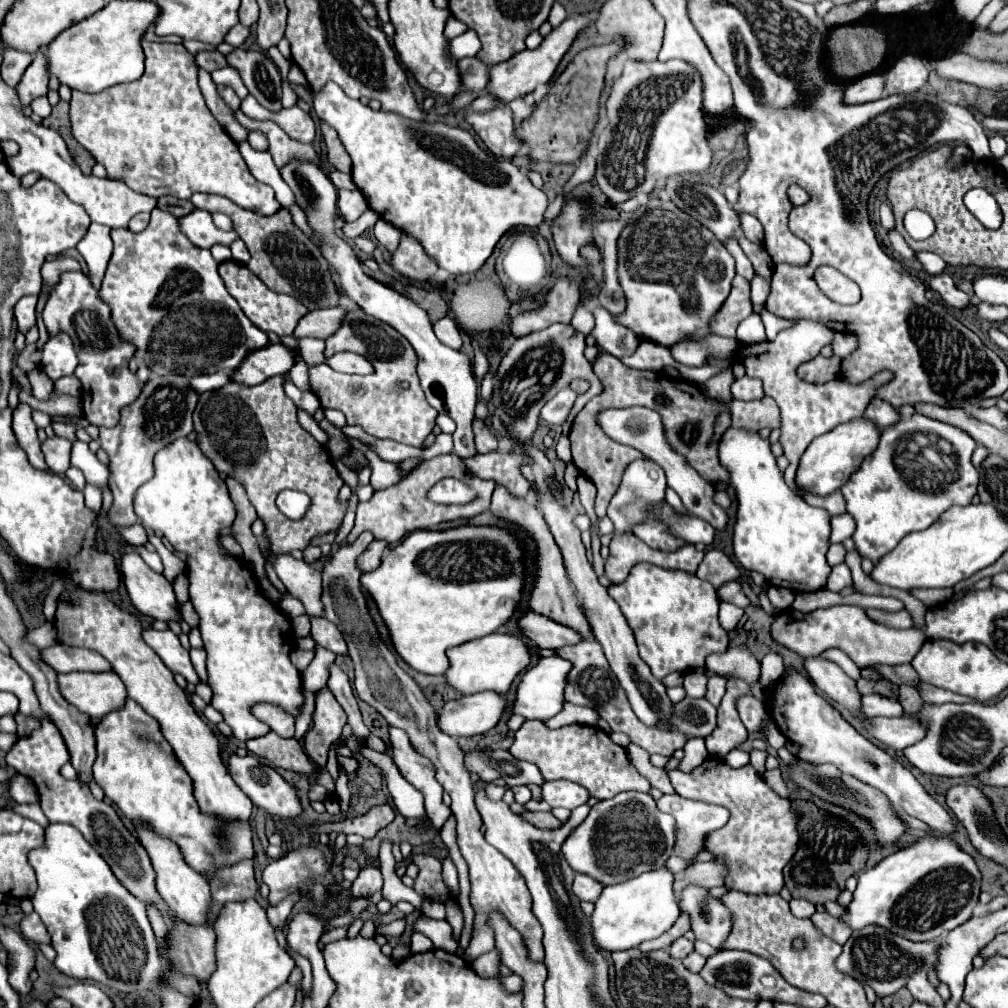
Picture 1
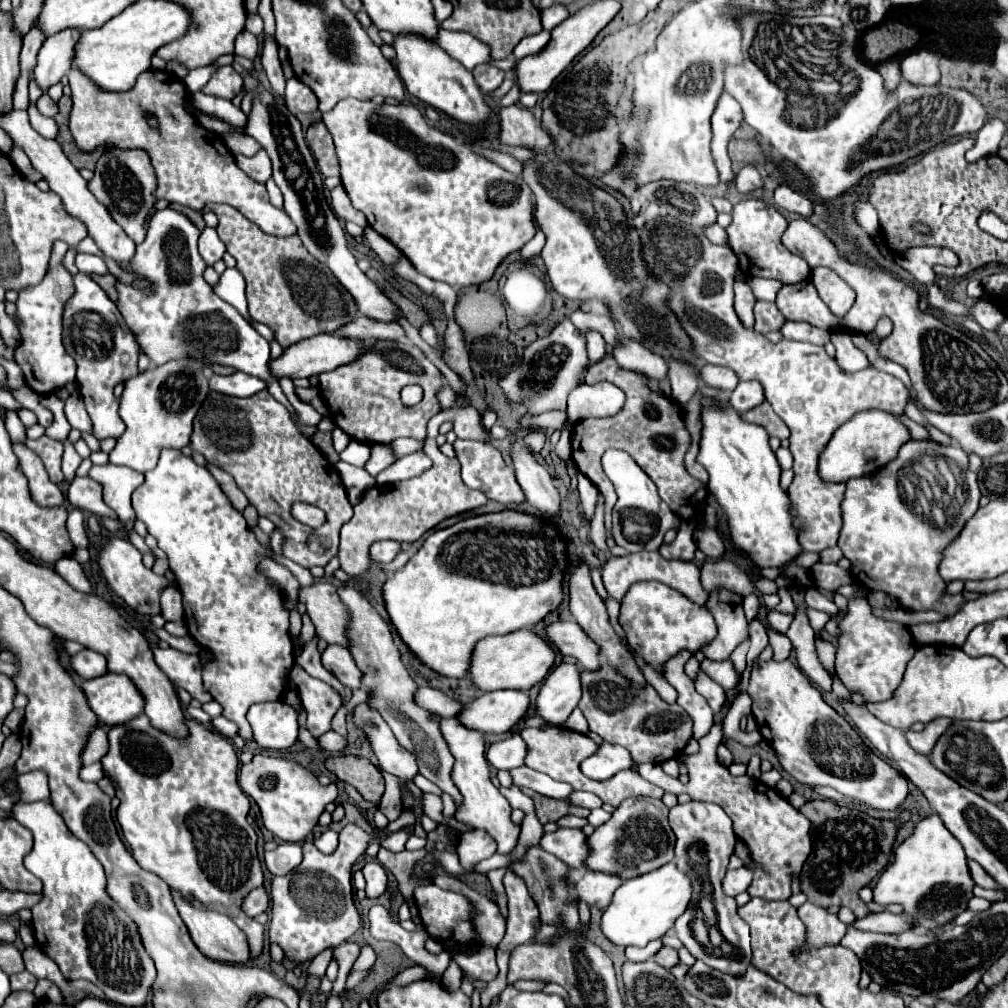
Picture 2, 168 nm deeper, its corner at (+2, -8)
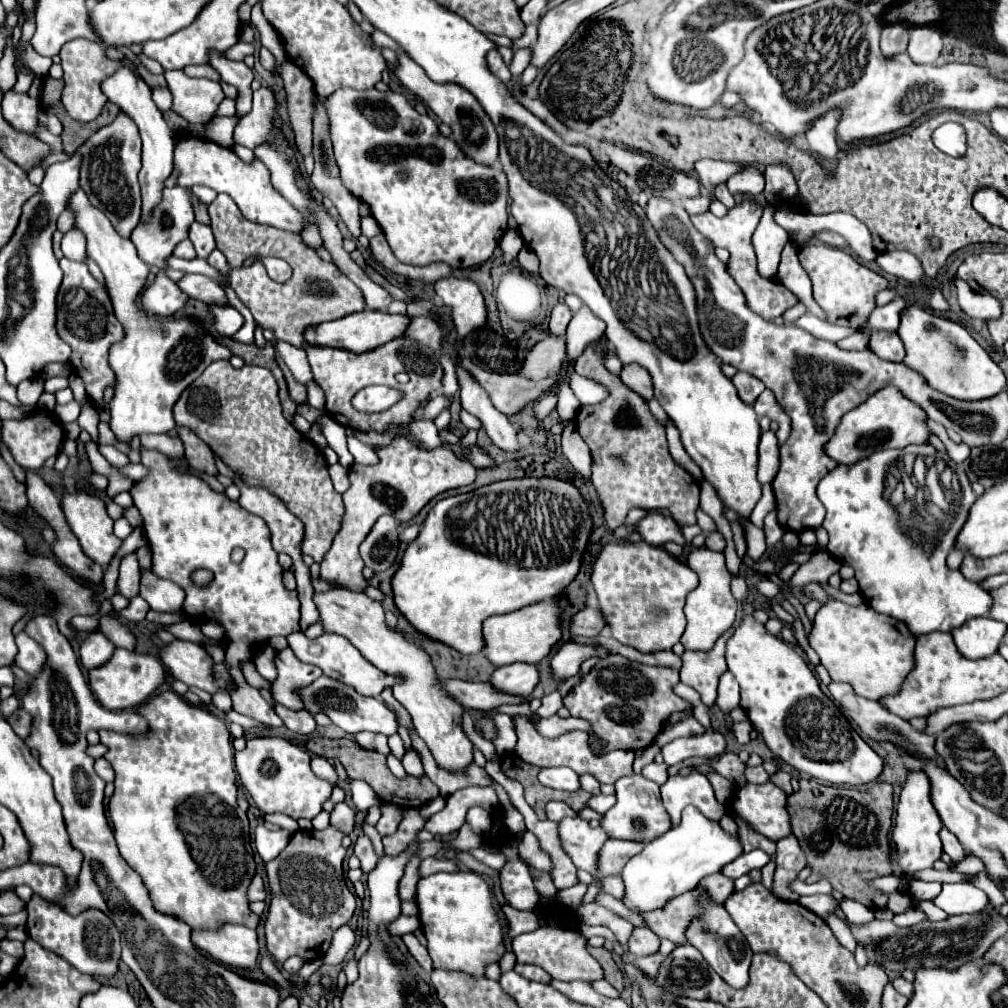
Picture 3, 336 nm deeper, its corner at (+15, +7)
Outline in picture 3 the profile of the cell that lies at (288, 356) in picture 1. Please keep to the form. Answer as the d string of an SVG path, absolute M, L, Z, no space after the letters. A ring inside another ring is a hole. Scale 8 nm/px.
M361 311L361 313L353 313L349 317L337 319L337 321L329 321L329 323L321 323L317 325L317 329L311 329L305 339L311 345L329 345L329 347L341 347L341 349L349 349L355 353L365 353L369 349L375 349L379 345L385 345L393 339L405 337L407 329L409 329L411 317L409 315L393 315L393 313L381 313L381 311Z

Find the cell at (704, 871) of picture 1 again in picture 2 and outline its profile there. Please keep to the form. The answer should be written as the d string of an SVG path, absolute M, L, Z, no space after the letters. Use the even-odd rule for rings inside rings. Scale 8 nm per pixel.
M744 866L738 870L728 870L724 880L722 880L722 890L726 896L736 896L744 892L752 882L752 872L746 870Z

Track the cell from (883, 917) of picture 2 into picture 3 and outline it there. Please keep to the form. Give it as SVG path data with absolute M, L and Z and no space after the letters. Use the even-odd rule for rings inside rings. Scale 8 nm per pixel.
M945 883L933 903L949 915L969 915L981 913L989 905L989 897L971 883Z

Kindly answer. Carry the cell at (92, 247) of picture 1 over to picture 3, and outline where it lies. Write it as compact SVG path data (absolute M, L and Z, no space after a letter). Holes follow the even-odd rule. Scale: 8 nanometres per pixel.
M77 227L69 229L69 231L63 235L61 249L63 249L65 257L75 259L75 261L85 261L85 255L87 255L87 249L85 249L85 235L83 235Z

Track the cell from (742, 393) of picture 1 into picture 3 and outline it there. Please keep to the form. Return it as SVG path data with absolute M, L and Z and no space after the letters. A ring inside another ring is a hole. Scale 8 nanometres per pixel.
M739 371L731 381L737 387L737 393L739 393L741 401L745 401L747 405L751 405L765 389L761 379L757 379L757 377L749 375L749 373L743 373L743 371Z

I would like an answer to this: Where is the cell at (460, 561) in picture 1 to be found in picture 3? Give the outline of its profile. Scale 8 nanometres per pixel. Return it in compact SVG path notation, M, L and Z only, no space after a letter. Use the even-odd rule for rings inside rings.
M521 477L521 479L505 479L505 481L497 481L485 487L479 487L471 493L463 493L463 495L453 495L453 497L445 497L441 499L427 515L423 529L419 533L419 537L415 541L411 541L411 545L407 547L405 555L403 555L403 563L399 567L399 571L393 577L393 593L395 593L395 605L399 607L399 611L409 619L409 623L413 627L417 627L421 633L429 635L431 639L437 639L453 649L457 649L463 655L469 653L479 653L485 647L485 639L481 633L481 623L497 613L511 613L517 611L525 605L531 603L539 603L545 599L553 599L557 595L563 593L563 589L577 577L579 569L581 569L581 559L583 553L589 545L589 537L593 533L593 517L591 511L583 499L583 495L579 493L579 489L567 481L567 479L559 479L559 477Z

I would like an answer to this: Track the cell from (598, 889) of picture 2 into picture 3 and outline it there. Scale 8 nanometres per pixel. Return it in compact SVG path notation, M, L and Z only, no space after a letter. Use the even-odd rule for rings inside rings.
M609 839L603 849L601 849L601 863L599 863L599 873L601 877L621 873L627 861L641 853L645 843L641 841L623 841L623 839Z

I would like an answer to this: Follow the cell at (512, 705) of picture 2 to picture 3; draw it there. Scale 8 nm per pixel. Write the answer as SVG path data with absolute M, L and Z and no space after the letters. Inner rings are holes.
M511 663L499 667L491 675L491 683L505 689L505 693L521 693L523 697L529 697L539 683L539 665Z

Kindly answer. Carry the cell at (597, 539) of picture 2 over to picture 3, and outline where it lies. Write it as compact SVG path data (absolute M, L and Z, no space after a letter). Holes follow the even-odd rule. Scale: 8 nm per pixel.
M569 421L569 425L563 431L561 451L563 451L563 455L569 459L569 463L573 465L573 469L581 477L585 477L585 479L591 477L591 455L589 455L589 447L581 439L581 435L577 433L575 421Z

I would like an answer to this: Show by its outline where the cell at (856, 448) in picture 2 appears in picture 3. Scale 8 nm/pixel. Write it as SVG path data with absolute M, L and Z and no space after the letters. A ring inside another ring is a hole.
M887 385L873 393L857 409L845 413L837 433L827 443L827 451L837 463L853 465L883 449L903 449L911 443L925 445L929 443L929 437L931 429L927 427L927 413L917 403L907 399L897 387Z

